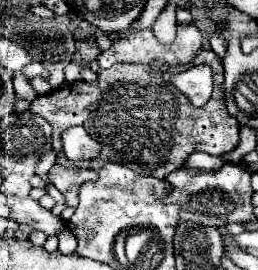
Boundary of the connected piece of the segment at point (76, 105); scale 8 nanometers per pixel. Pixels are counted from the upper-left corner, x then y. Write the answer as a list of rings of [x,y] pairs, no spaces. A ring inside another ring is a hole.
[[[199,50],[193,64],[207,64],[213,70],[213,82],[215,88],[219,90],[209,104],[195,108],[193,104],[189,104],[189,98],[185,98],[185,94],[177,92],[177,88],[167,82],[165,78],[153,76],[151,70],[153,68],[161,68],[159,64],[151,64],[151,66],[137,66],[137,64],[117,64],[111,66],[109,70],[99,68],[97,72],[97,82],[73,82],[73,84],[65,84],[49,94],[43,94],[39,98],[35,98],[31,102],[31,110],[39,116],[43,116],[51,128],[53,128],[53,148],[57,150],[57,162],[65,166],[65,154],[63,154],[63,144],[61,144],[61,134],[71,128],[71,126],[83,126],[89,136],[93,140],[97,140],[101,144],[101,154],[97,158],[91,160],[83,160],[83,162],[73,162],[73,166],[77,168],[91,168],[97,170],[107,162],[117,162],[123,166],[129,166],[131,170],[135,170],[137,174],[153,174],[155,178],[165,178],[169,172],[181,168],[185,164],[185,158],[191,152],[207,152],[213,156],[221,156],[225,152],[231,152],[237,144],[239,144],[239,124],[237,120],[227,112],[225,106],[225,98],[221,94],[223,88],[223,70],[221,70],[221,60],[213,50]]]

